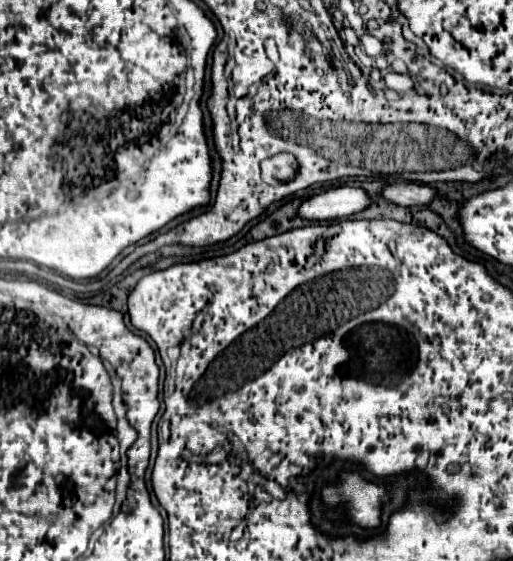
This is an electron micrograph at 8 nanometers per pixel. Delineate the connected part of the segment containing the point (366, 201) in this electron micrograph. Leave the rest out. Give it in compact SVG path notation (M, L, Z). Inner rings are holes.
M334 187L312 195L298 207L298 217L306 221L332 221L356 215L372 205L372 197L362 187Z

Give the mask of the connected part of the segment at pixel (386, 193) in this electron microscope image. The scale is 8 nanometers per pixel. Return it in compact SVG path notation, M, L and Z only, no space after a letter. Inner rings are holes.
M394 183L384 187L382 197L404 207L426 207L434 201L436 189L418 183Z

